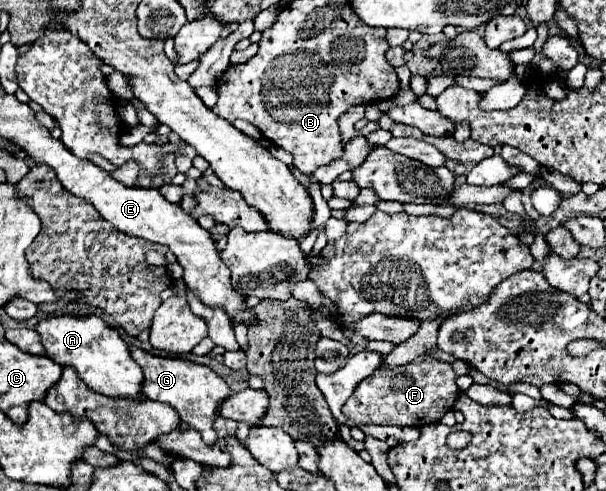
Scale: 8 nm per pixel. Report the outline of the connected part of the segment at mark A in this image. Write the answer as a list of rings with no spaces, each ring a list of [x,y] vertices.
[[[50,316],[40,320],[36,332],[42,338],[46,356],[60,366],[72,368],[78,378],[94,392],[110,398],[142,398],[142,368],[132,360],[128,344],[120,334],[104,324],[98,316],[74,318],[74,316]]]

